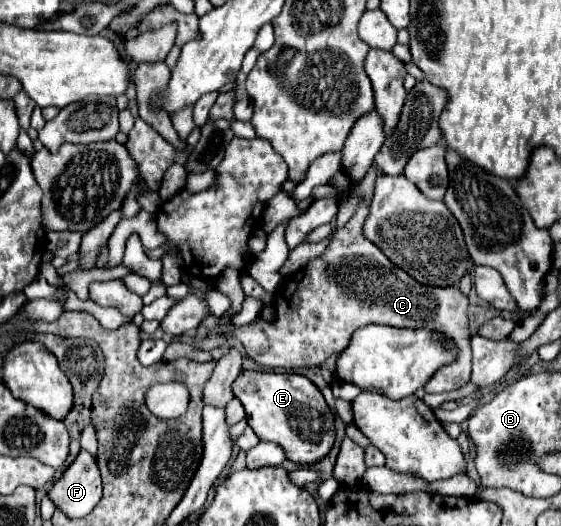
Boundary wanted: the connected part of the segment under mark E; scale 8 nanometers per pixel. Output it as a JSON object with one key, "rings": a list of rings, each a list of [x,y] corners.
{"rings":[[[243,371],[235,381],[233,393],[243,403],[249,427],[257,437],[279,443],[293,463],[311,465],[331,451],[335,443],[335,417],[321,391],[307,377],[295,373]]]}

